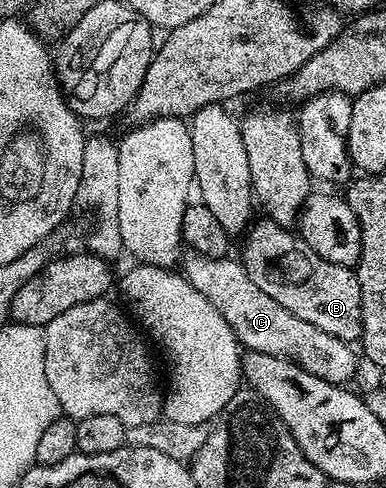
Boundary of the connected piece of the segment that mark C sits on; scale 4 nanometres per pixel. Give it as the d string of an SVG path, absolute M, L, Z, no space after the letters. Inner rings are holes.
M189 250L179 261L180 271L187 282L223 314L223 318L233 327L238 341L248 351L266 352L272 356L284 356L308 370L313 376L323 378L332 384L348 385L349 379L357 372L357 356L353 353L354 345L347 340L331 338L331 334L323 334L319 326L311 326L311 322L303 322L303 318L295 318L291 310L283 310L275 298L267 298L255 282L247 274L244 263L240 259L216 258L204 256Z

